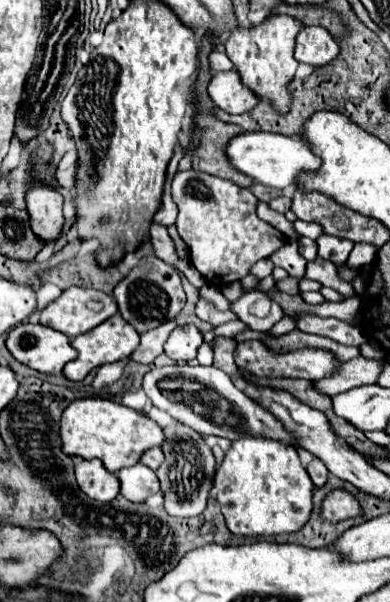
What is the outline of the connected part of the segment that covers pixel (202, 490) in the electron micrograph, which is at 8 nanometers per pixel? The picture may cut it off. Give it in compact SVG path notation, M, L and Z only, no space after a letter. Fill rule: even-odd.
M170 424L164 428L164 434L166 440L162 444L162 450L166 460L156 474L166 498L166 512L172 516L198 516L206 506L210 480L214 476L214 456L210 448L200 440L200 434L184 424Z

